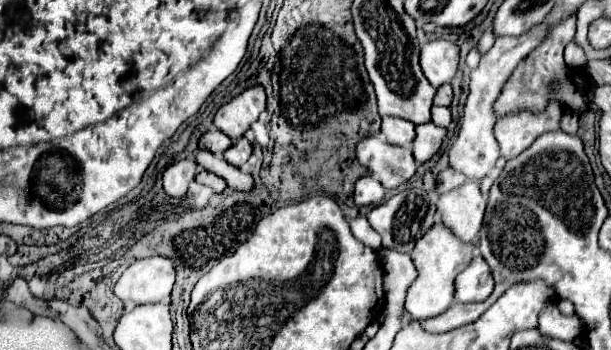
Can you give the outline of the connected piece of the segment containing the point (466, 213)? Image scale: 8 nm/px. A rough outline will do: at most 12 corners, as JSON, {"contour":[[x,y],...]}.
{"contour":[[478,183],[440,197],[436,217],[462,241],[482,227]]}

